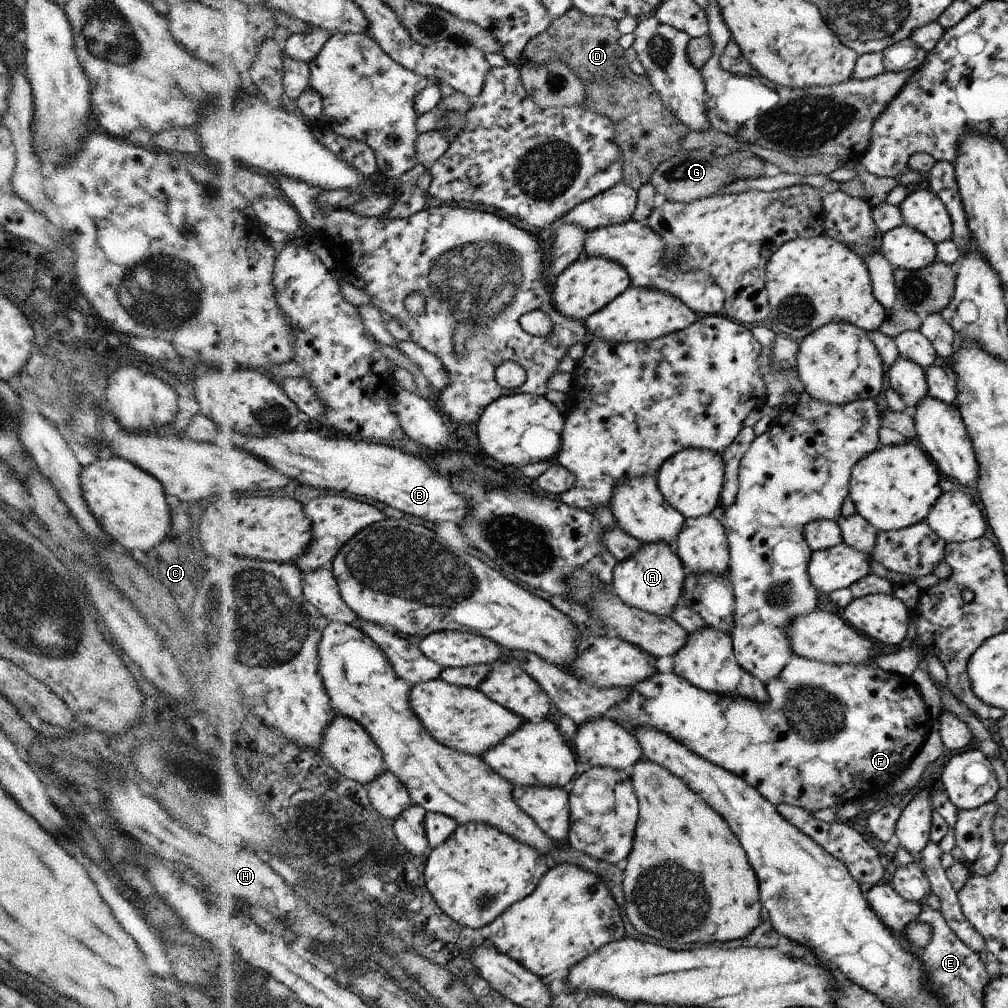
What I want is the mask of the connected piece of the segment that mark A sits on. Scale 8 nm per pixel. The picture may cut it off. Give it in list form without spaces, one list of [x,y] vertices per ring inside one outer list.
[[[641,543],[626,560],[618,561],[610,587],[623,603],[657,615],[671,616],[684,592],[684,567],[678,552],[672,551],[670,543]]]

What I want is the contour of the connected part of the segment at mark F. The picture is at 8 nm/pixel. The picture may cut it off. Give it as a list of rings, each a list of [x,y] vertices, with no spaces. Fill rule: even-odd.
[[[794,656],[794,660],[790,660],[790,668],[786,668],[786,672],[782,672],[782,676],[768,681],[765,686],[766,688],[770,686],[770,694],[772,694],[772,698],[768,700],[770,708],[762,708],[766,704],[756,704],[756,702],[752,702],[748,698],[719,695],[718,693],[702,690],[690,684],[690,681],[679,677],[674,672],[668,674],[658,672],[652,679],[646,679],[634,686],[634,690],[631,691],[629,697],[625,701],[617,703],[608,712],[608,718],[620,723],[626,729],[628,729],[628,726],[652,725],[667,735],[674,737],[674,740],[685,744],[686,748],[689,748],[698,756],[709,760],[710,763],[725,768],[739,777],[743,777],[749,785],[756,788],[766,800],[772,802],[774,805],[784,803],[800,807],[810,813],[836,807],[837,805],[842,806],[853,799],[864,797],[868,800],[876,798],[881,792],[884,792],[884,788],[888,784],[893,784],[898,779],[900,772],[904,771],[914,759],[914,756],[918,755],[918,752],[923,748],[922,744],[924,744],[924,740],[928,738],[930,728],[934,726],[935,722],[935,720],[932,720],[930,710],[924,704],[922,696],[916,692],[916,684],[914,684],[912,678],[894,672],[886,672],[884,669],[870,664],[834,665]]]

